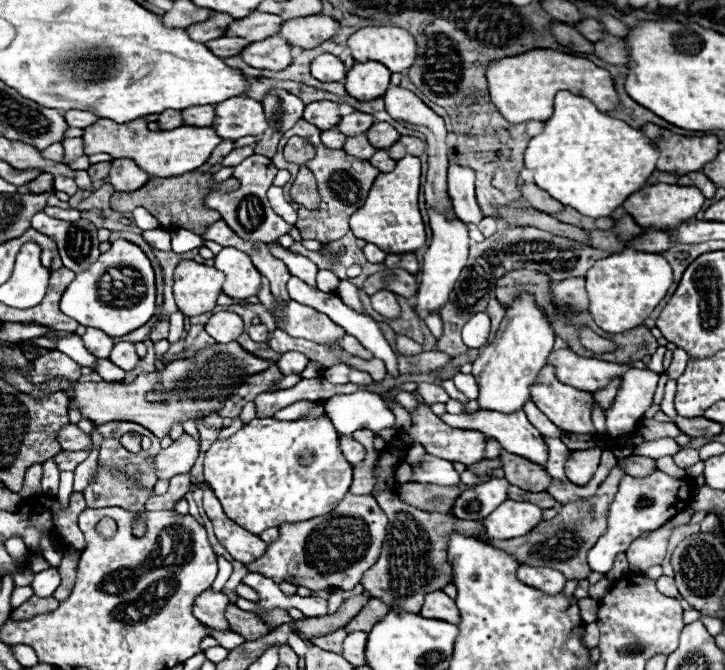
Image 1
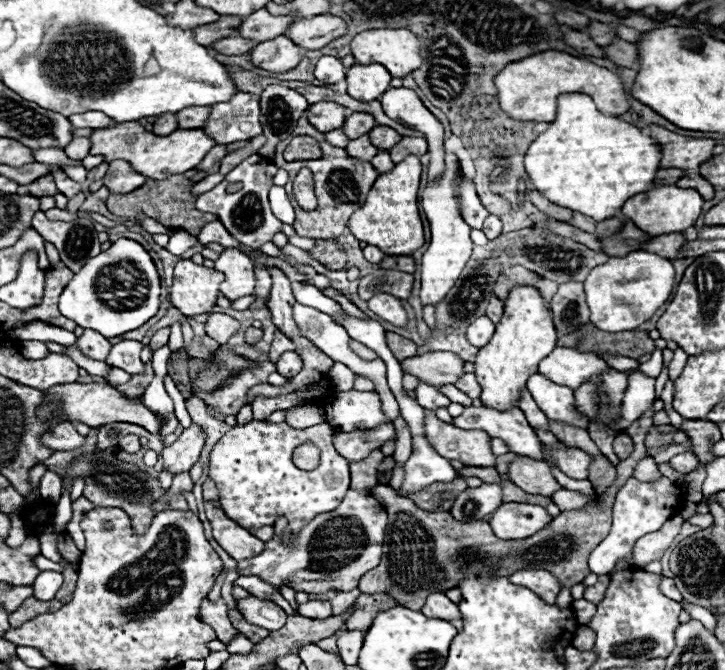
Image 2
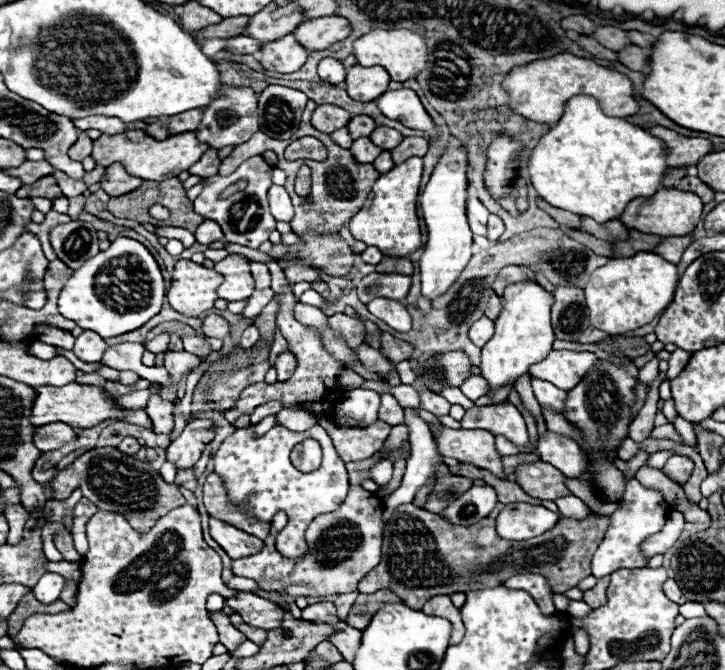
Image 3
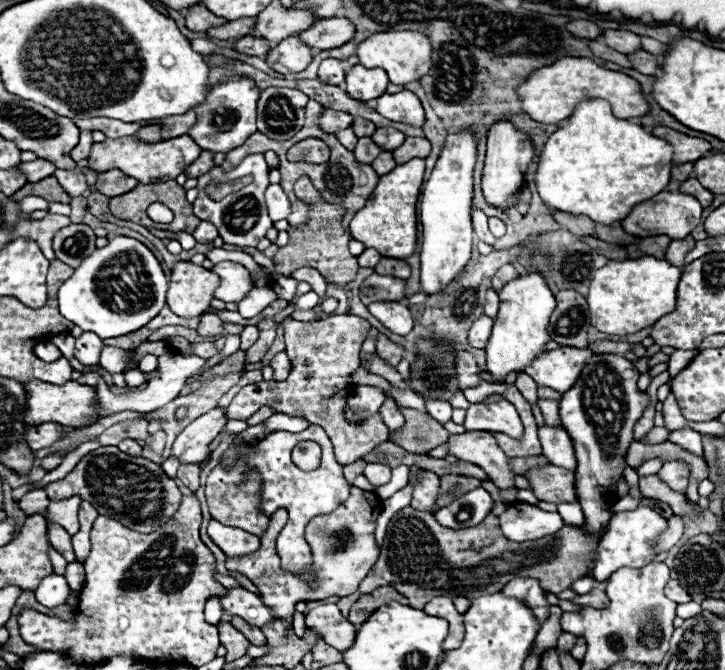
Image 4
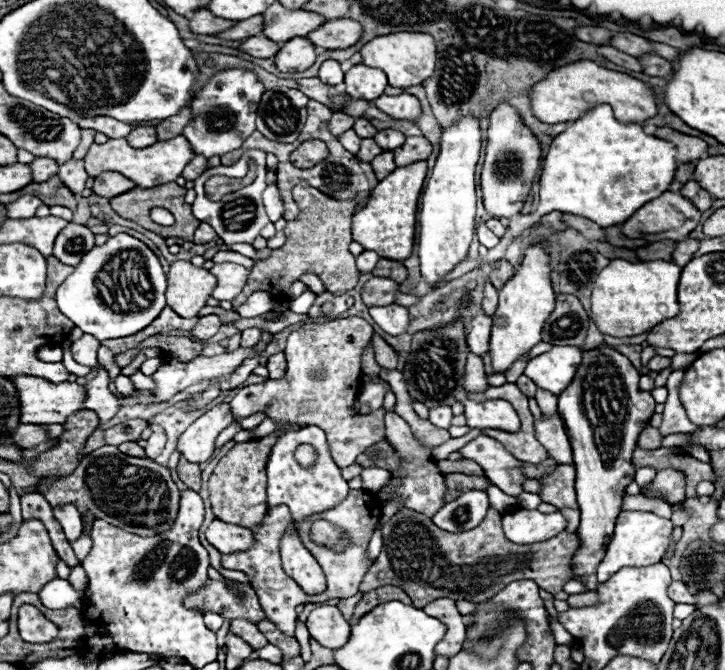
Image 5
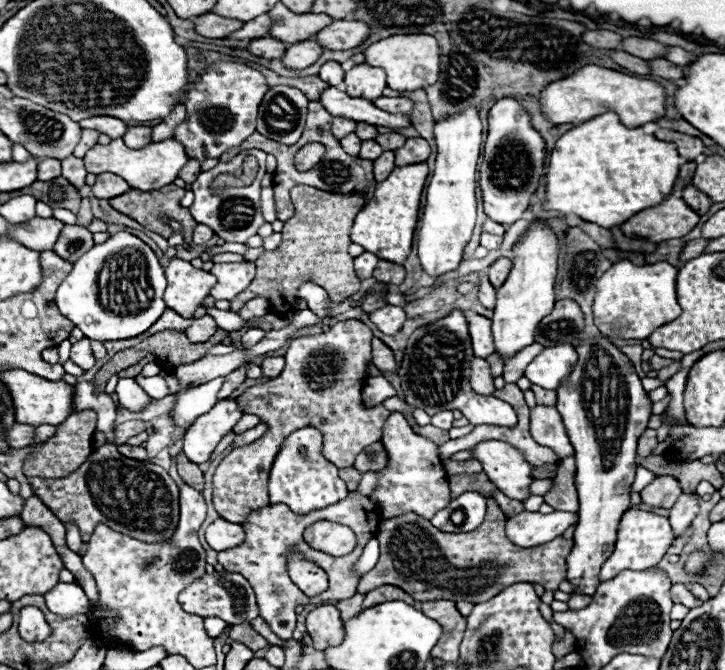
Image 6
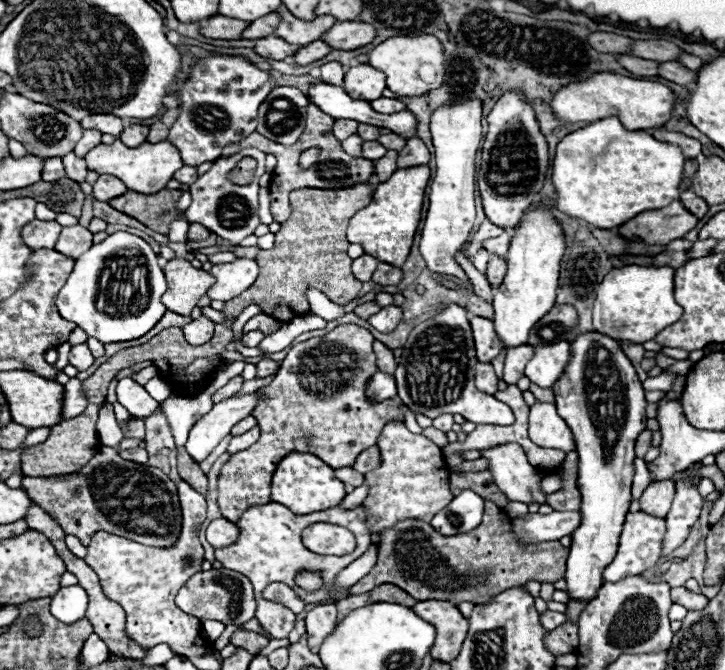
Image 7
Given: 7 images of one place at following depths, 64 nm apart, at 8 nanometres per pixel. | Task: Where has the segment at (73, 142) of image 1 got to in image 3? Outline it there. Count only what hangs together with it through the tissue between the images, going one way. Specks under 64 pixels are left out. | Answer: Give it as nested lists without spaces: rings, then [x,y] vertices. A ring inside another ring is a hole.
[[[82,132],[76,140],[76,144],[68,150],[68,156],[72,160],[84,160],[86,156],[90,156],[90,152],[92,152],[92,138],[86,132]]]

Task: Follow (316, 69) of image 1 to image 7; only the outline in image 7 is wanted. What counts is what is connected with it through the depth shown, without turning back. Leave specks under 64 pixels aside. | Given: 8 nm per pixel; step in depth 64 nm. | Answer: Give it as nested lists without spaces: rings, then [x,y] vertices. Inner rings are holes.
[[[328,62],[322,66],[322,82],[342,86],[342,80],[344,80],[344,70],[340,62]]]

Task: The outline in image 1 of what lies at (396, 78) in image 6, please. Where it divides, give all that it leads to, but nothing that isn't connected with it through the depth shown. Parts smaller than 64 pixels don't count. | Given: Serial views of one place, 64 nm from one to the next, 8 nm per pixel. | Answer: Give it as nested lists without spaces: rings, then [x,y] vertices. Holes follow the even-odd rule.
[[[396,26],[360,28],[348,38],[356,62],[380,62],[390,72],[404,72],[416,62],[416,40],[408,30]]]

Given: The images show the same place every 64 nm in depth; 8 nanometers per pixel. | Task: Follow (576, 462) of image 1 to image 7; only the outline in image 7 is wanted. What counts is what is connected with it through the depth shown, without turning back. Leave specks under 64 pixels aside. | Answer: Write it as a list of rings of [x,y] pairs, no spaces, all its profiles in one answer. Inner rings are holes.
[[[536,402],[530,406],[530,440],[542,448],[576,450],[572,432],[558,416],[554,402]]]

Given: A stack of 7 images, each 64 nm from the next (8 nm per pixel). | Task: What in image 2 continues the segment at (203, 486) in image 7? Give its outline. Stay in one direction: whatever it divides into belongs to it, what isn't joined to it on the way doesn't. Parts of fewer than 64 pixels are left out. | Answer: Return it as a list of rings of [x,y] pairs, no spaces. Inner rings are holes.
[[[180,472],[180,474],[176,474],[176,476],[174,476],[174,480],[172,480],[172,486],[170,486],[170,492],[168,492],[168,496],[182,494],[182,492],[186,492],[186,490],[192,490],[192,488],[194,488],[194,482],[192,482],[190,474],[188,474],[188,472]]]

